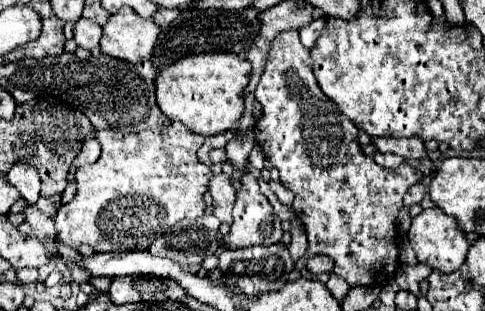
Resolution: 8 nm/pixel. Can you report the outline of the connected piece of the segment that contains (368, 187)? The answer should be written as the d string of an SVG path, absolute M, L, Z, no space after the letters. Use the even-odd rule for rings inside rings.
M298 30L280 32L268 52L266 70L254 92L256 100L262 104L264 112L256 122L256 140L262 146L266 158L280 172L280 182L294 192L292 210L300 218L308 236L308 252L296 262L296 268L304 278L318 278L320 282L328 282L330 274L344 278L350 286L378 286L392 278L398 268L398 232L396 232L396 216L402 208L402 198L410 186L422 180L422 172L412 168L410 164L402 164L394 170L378 166L370 156L362 154L362 148L350 136L358 136L358 128L352 126L344 114L340 114L338 106L320 90L314 72L312 72L312 56L310 50L302 46ZM326 254L332 258L334 268L330 274L312 274L306 268L310 256Z

